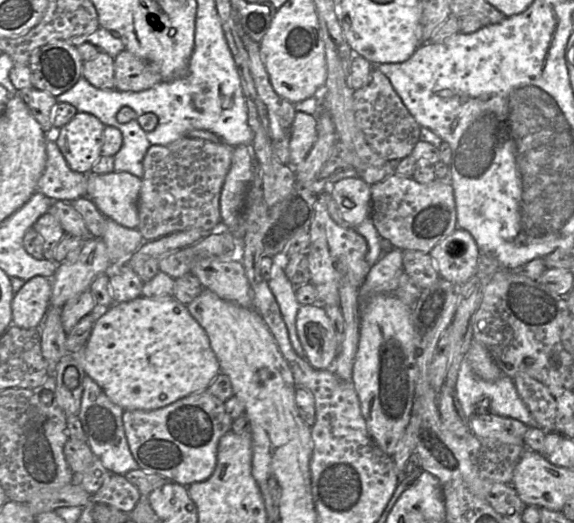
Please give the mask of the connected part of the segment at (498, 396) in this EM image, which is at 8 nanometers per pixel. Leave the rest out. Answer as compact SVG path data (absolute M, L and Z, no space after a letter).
M466 358L460 364L457 372L456 384L454 387L456 396L467 419L477 414L478 403L483 400L483 405L488 407L488 413L515 418L523 422L528 427L540 428L540 424L533 418L527 406L520 398L514 381L511 377L503 374L494 381L487 381L477 376Z

